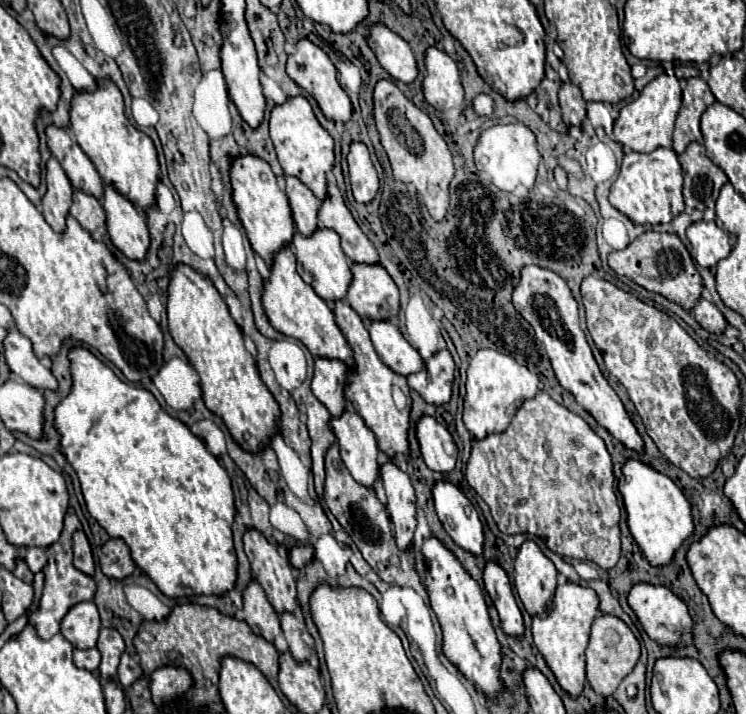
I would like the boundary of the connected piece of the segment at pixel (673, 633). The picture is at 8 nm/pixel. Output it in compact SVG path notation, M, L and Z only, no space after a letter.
M638 582L628 592L628 604L638 616L638 622L642 624L644 632L656 640L658 644L676 646L676 644L690 644L690 632L692 632L692 620L688 616L686 604L672 594L666 586L654 586L648 582Z

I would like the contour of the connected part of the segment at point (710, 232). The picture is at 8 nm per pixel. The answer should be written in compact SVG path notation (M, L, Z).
M694 222L686 232L692 250L694 260L702 268L714 268L722 258L730 254L730 240L724 230L720 230L714 222Z

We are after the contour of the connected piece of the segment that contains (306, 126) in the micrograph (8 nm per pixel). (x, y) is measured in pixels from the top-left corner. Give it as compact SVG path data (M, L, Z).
M292 96L284 104L276 104L270 112L270 138L274 142L284 174L304 182L318 200L326 196L326 172L334 162L334 140L320 126L310 102L304 96Z

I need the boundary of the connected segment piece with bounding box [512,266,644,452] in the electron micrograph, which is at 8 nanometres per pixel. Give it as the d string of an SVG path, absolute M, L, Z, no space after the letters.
M524 266L520 270L520 280L518 286L512 292L512 304L514 308L522 314L522 318L534 328L538 340L544 344L548 358L552 362L554 374L562 388L566 388L578 404L588 410L600 426L604 426L614 438L618 438L622 444L628 448L640 452L642 450L642 438L636 432L630 416L626 414L620 398L616 392L610 388L606 378L602 376L592 350L586 342L586 336L578 324L578 304L572 296L572 290L560 278L556 272L540 266Z

